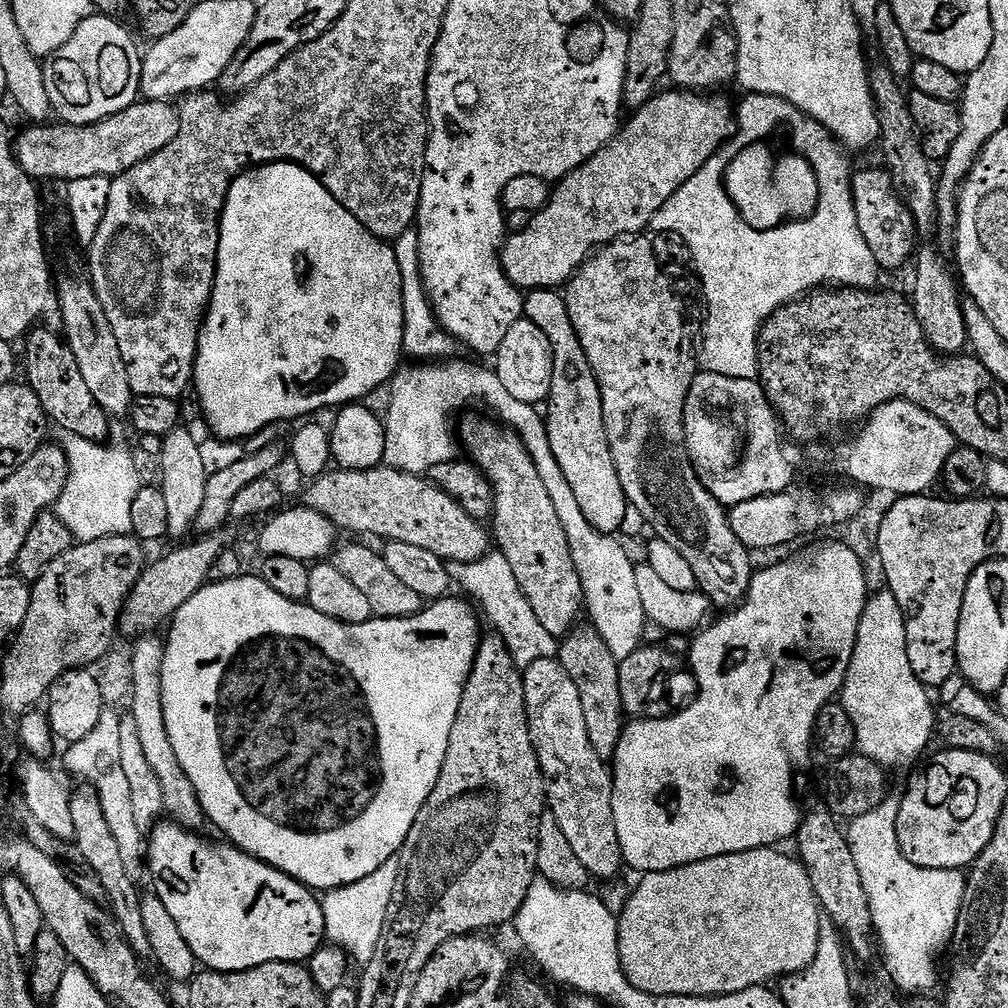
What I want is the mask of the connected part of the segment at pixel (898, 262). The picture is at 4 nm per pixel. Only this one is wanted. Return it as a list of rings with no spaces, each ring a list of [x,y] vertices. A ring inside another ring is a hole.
[[[868,168],[865,172],[857,171],[852,176],[854,210],[857,214],[858,230],[862,230],[862,238],[866,238],[870,254],[874,254],[874,262],[878,262],[878,266],[885,273],[896,272],[908,259],[908,263],[913,259],[917,251],[918,229],[900,193],[897,192],[892,177],[887,171],[877,168]]]

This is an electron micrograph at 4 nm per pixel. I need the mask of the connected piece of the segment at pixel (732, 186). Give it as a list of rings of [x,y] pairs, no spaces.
[[[763,143],[749,144],[733,155],[724,175],[724,189],[734,202],[738,214],[757,230],[770,230],[793,220],[805,220],[814,211],[820,187],[811,166],[801,156],[789,154],[772,161],[772,152]]]

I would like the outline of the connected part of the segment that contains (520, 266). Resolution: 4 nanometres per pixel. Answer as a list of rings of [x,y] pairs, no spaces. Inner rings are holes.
[[[671,90],[672,92],[661,91],[652,97],[650,102],[646,102],[640,108],[635,109],[631,113],[632,116],[627,117],[626,123],[617,131],[610,142],[606,142],[606,146],[602,146],[602,150],[598,150],[598,154],[594,154],[583,164],[582,167],[574,169],[559,181],[560,184],[551,189],[548,204],[541,212],[533,215],[532,221],[526,230],[521,233],[514,233],[505,239],[503,248],[500,249],[500,265],[504,268],[504,273],[508,281],[512,285],[521,290],[535,290],[537,288],[559,289],[561,286],[567,285],[572,275],[580,269],[580,265],[592,255],[593,251],[599,249],[605,244],[611,244],[613,240],[621,238],[631,238],[637,234],[643,233],[649,227],[654,218],[654,214],[658,214],[658,210],[662,210],[662,206],[666,206],[668,199],[679,190],[686,182],[690,182],[690,178],[694,178],[694,174],[698,174],[698,170],[702,168],[704,163],[718,151],[718,149],[726,143],[728,135],[734,132],[734,108],[730,103],[720,97],[720,94],[697,94],[687,90]]]

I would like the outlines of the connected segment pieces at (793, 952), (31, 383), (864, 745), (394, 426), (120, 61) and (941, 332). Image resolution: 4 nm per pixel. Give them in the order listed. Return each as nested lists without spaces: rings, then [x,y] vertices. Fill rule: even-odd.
[[[755,848],[738,854],[722,854],[718,858],[706,858],[702,862],[694,862],[686,866],[678,866],[665,872],[649,872],[639,877],[640,885],[636,893],[618,912],[618,954],[624,976],[634,986],[634,990],[642,990],[651,996],[722,996],[738,994],[746,987],[758,987],[769,982],[779,981],[785,976],[793,976],[796,972],[806,970],[810,962],[814,962],[814,954],[818,954],[818,934],[822,909],[814,894],[814,886],[810,886],[810,878],[799,859],[787,856],[776,848]]]
[[[36,326],[26,337],[28,345],[22,352],[22,372],[24,370],[28,387],[34,390],[38,402],[42,402],[42,410],[49,421],[61,428],[61,433],[86,438],[95,444],[104,444],[108,436],[108,413],[98,406],[94,394],[82,379],[82,370],[78,370],[78,362],[74,358],[72,348],[59,335],[56,336],[48,328]]]
[[[887,590],[869,595],[868,605],[862,610],[862,622],[858,622],[858,638],[854,646],[854,658],[850,658],[850,670],[844,679],[842,703],[850,722],[854,722],[856,748],[859,755],[870,758],[885,770],[904,768],[912,764],[934,740],[936,712],[932,708],[929,689],[910,670],[910,658],[906,658],[906,622],[898,598]]]
[[[452,358],[447,362],[416,362],[411,366],[413,368],[401,367],[390,381],[392,393],[388,396],[388,416],[383,417],[384,437],[386,438],[384,464],[403,472],[428,474],[431,473],[434,466],[457,459],[458,444],[454,439],[452,415],[459,408],[464,408],[467,404],[474,403],[475,400],[484,400],[485,406],[493,412],[491,415],[493,417],[501,416],[501,418],[496,418],[515,431],[520,441],[526,446],[534,466],[538,466],[538,475],[542,478],[547,493],[550,494],[550,502],[554,502],[554,510],[558,510],[562,530],[566,530],[566,542],[570,542],[570,558],[574,558],[574,570],[578,570],[578,578],[582,582],[584,608],[586,616],[592,619],[589,620],[591,627],[596,629],[602,642],[606,642],[607,649],[610,650],[610,654],[614,654],[616,660],[622,661],[630,658],[630,654],[634,654],[634,650],[638,650],[645,643],[646,617],[642,606],[642,597],[638,591],[636,564],[628,557],[627,550],[616,541],[615,535],[594,530],[594,526],[590,526],[590,522],[586,522],[586,514],[582,514],[582,506],[578,506],[578,498],[574,498],[574,490],[570,490],[570,482],[566,482],[566,478],[558,466],[558,458],[554,458],[554,450],[550,450],[548,425],[541,409],[535,404],[518,402],[518,398],[514,398],[514,394],[510,394],[510,390],[506,390],[506,386],[502,386],[502,378],[498,378],[498,374],[491,367],[479,368],[476,364],[463,364],[460,358]]]
[[[89,15],[78,26],[78,30],[52,56],[43,61],[46,78],[46,94],[50,94],[52,111],[66,124],[96,124],[100,120],[110,118],[122,110],[137,103],[140,96],[140,75],[142,74],[142,52],[136,49],[132,36],[123,28],[119,19]]]
[[[922,252],[914,260],[916,281],[912,284],[912,296],[910,295],[910,303],[922,326],[922,334],[937,354],[963,353],[968,348],[968,335],[957,277],[953,273],[953,277],[948,273],[947,266],[934,253]],[[956,288],[958,293],[956,293]]]

